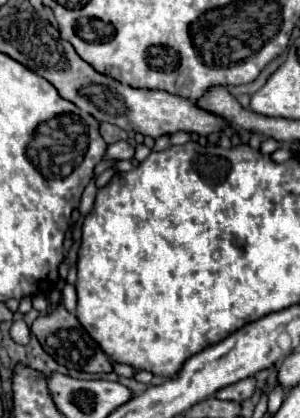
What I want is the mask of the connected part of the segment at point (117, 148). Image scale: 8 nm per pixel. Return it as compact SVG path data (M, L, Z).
M126 141L110 143L104 155L104 159L132 159L132 157L134 157L134 149Z

